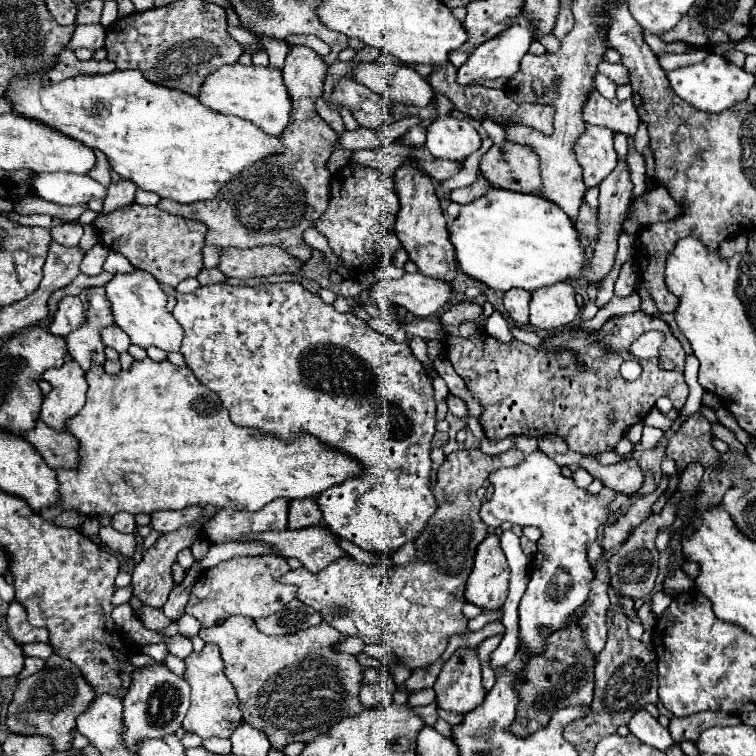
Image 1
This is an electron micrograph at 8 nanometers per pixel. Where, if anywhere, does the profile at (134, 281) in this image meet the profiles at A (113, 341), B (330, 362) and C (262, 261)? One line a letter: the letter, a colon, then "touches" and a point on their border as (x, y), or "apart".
A: touches (123, 331)
B: touches (181, 329)
C: apart

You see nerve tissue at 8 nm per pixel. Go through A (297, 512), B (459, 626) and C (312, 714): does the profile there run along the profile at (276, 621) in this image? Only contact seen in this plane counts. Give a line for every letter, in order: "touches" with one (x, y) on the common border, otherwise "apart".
A: apart
B: touches (309, 607)
C: touches (284, 634)

